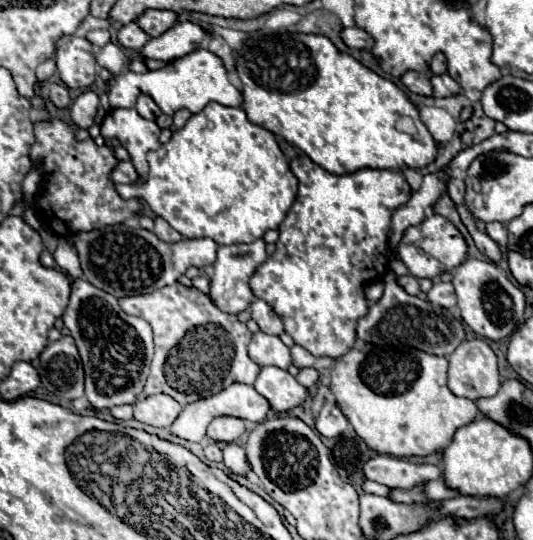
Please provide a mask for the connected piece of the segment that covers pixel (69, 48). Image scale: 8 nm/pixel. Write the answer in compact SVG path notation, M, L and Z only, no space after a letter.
M64 36L56 46L56 64L62 82L68 88L88 88L96 78L92 44L80 36Z

